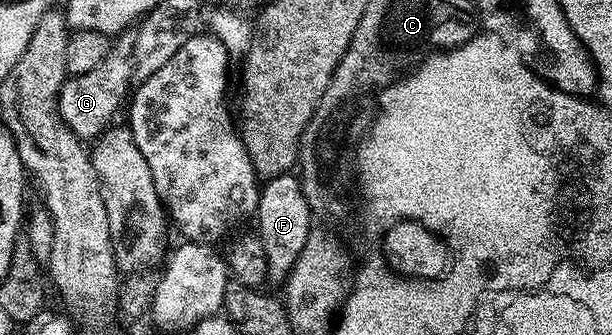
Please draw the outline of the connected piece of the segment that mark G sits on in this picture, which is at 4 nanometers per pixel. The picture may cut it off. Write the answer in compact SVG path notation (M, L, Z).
M131 30L120 32L114 37L110 52L103 61L93 66L91 70L68 75L64 80L59 91L59 113L65 126L69 126L69 130L80 140L91 142L102 136L108 125L114 121L111 119L114 118L115 111L122 104L124 107L125 97L133 86L131 55L134 49L135 32Z

